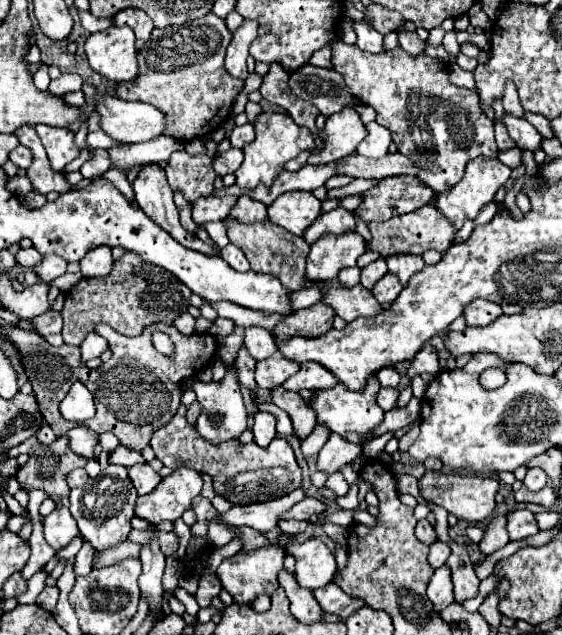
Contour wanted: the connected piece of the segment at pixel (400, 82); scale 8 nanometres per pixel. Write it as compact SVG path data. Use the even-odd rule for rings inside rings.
M341 39L331 41L333 69L339 71L351 95L377 111L377 123L391 131L399 151L419 165L419 179L435 193L447 191L461 181L465 165L477 157L495 159L497 145L493 121L477 105L473 89L457 87L449 81L445 63L429 55L409 57L401 47L387 53L365 53Z

